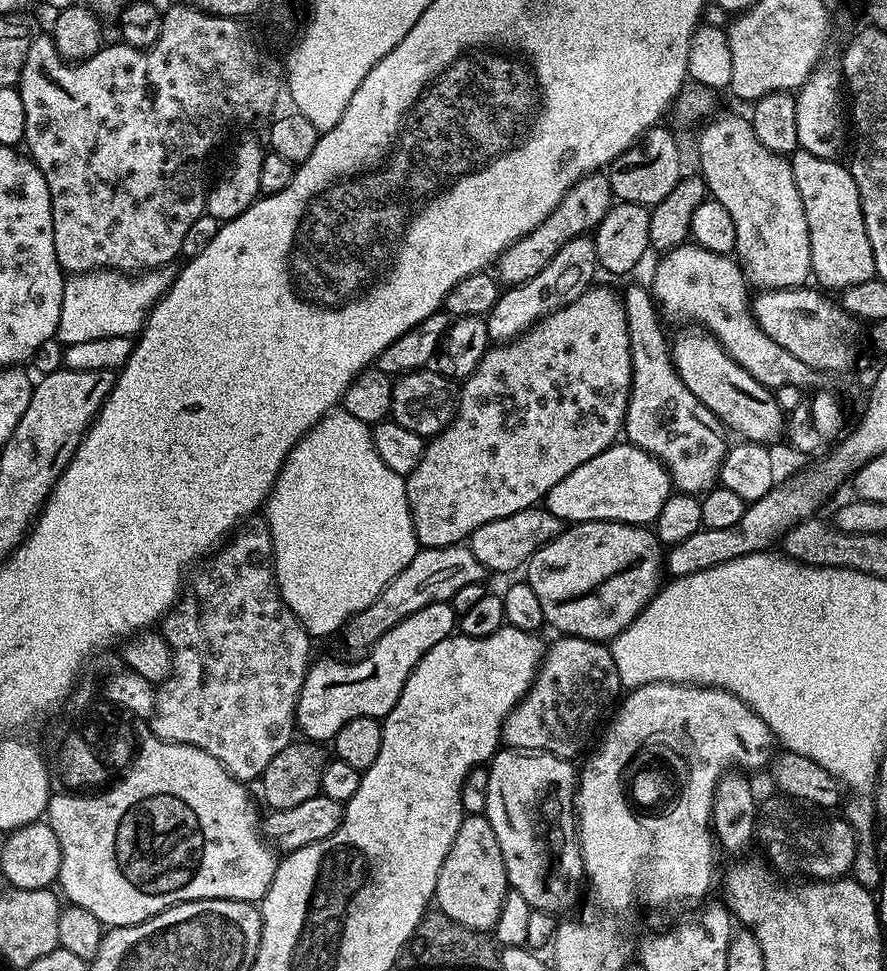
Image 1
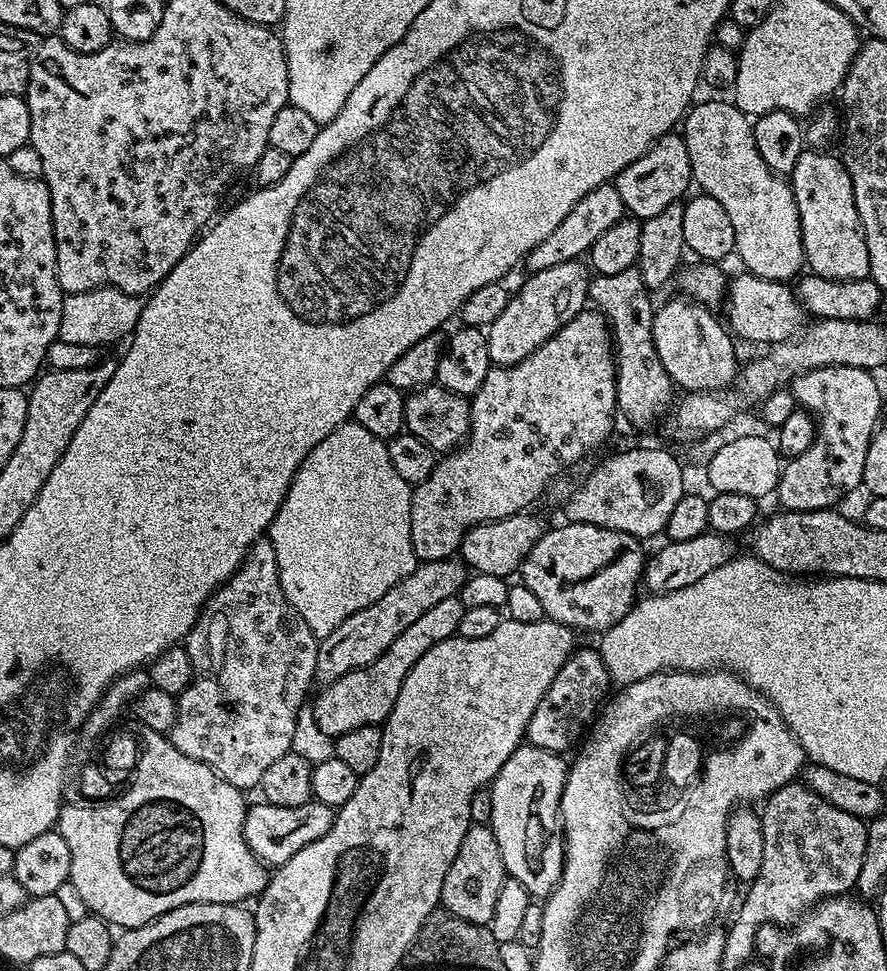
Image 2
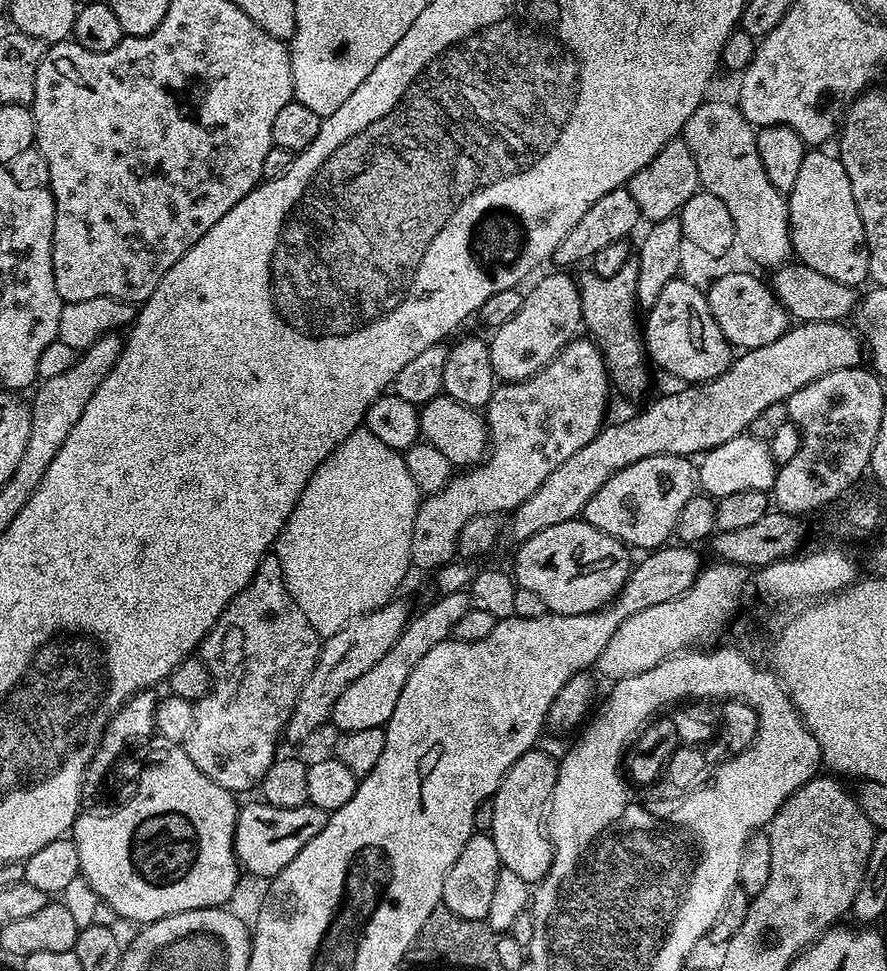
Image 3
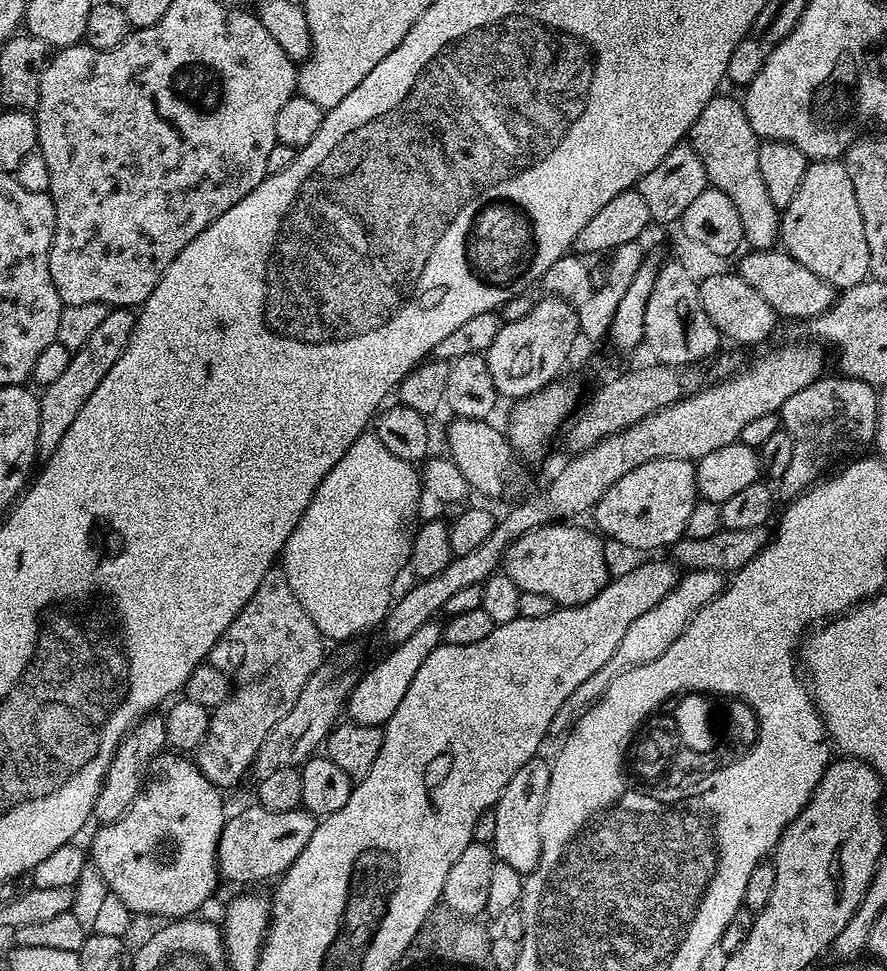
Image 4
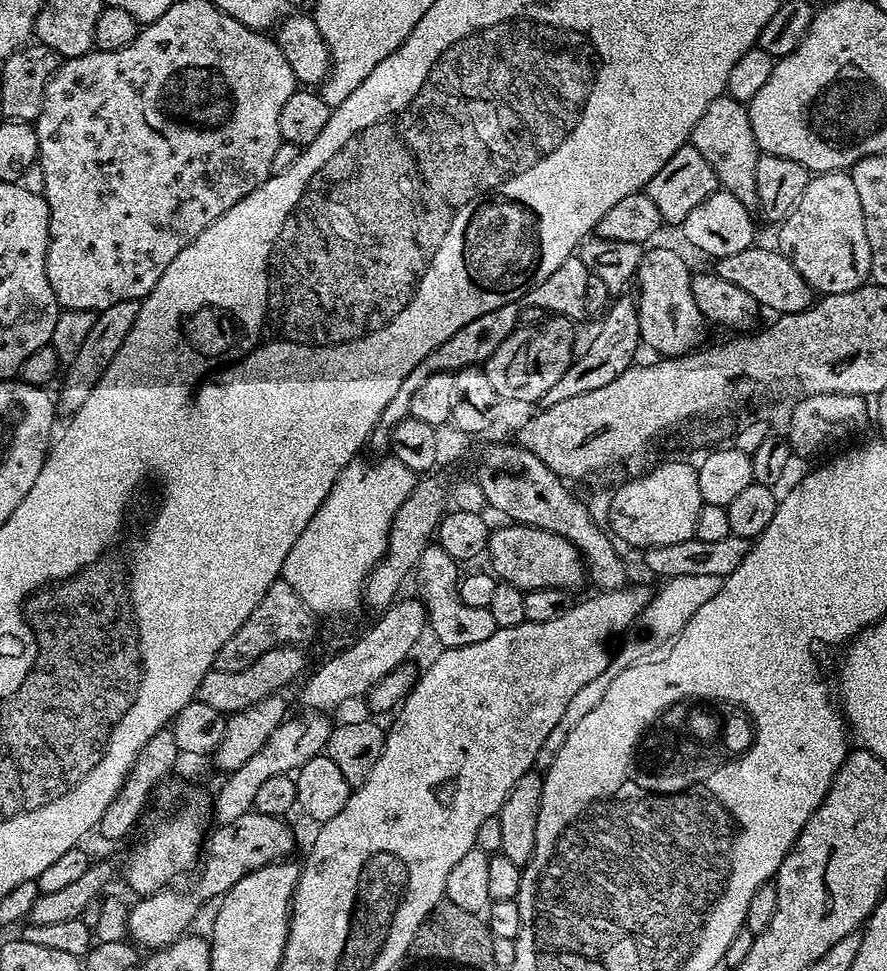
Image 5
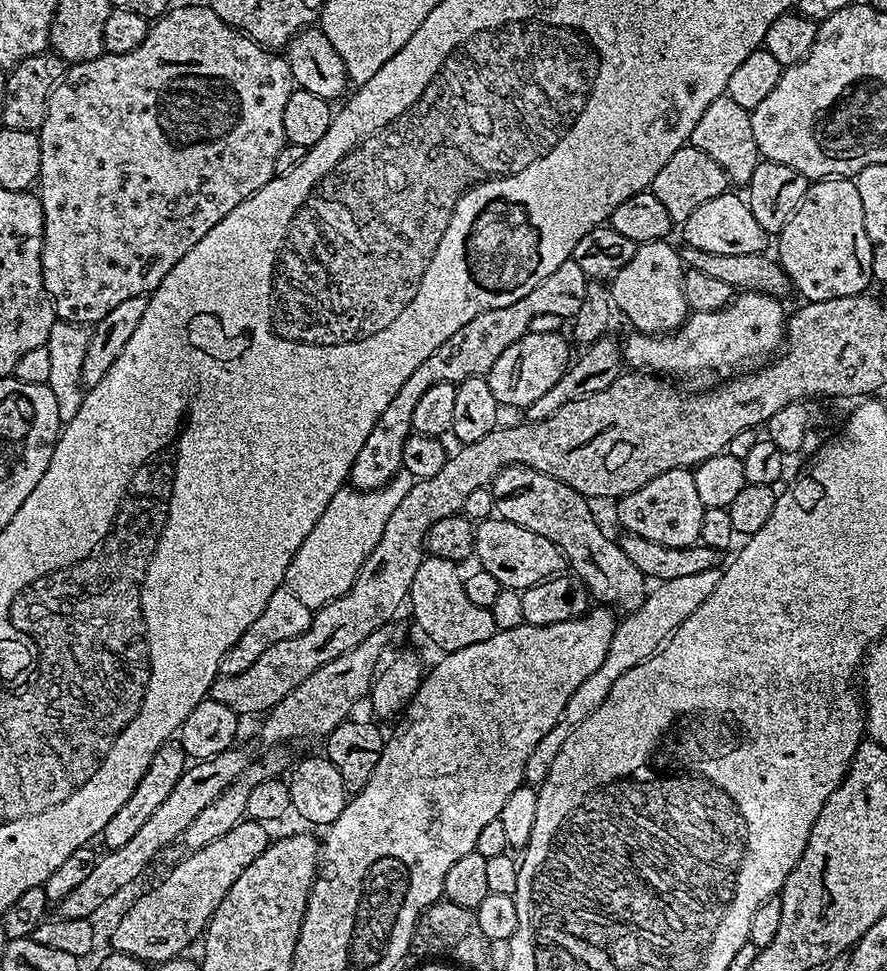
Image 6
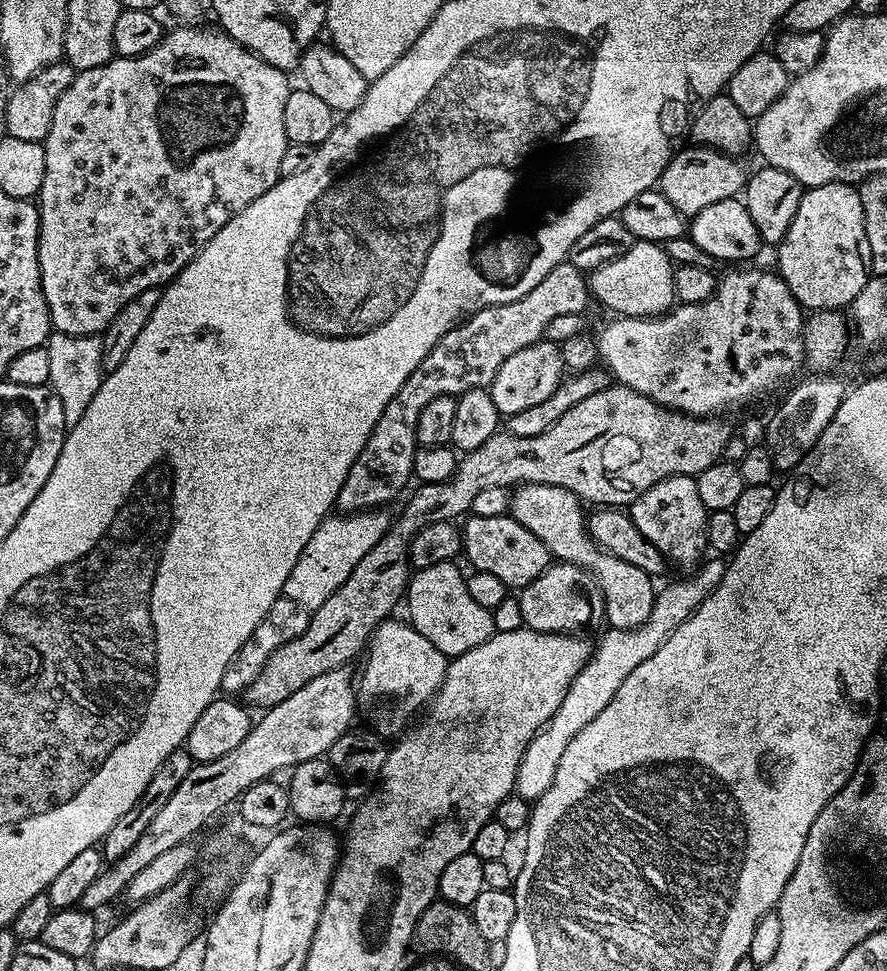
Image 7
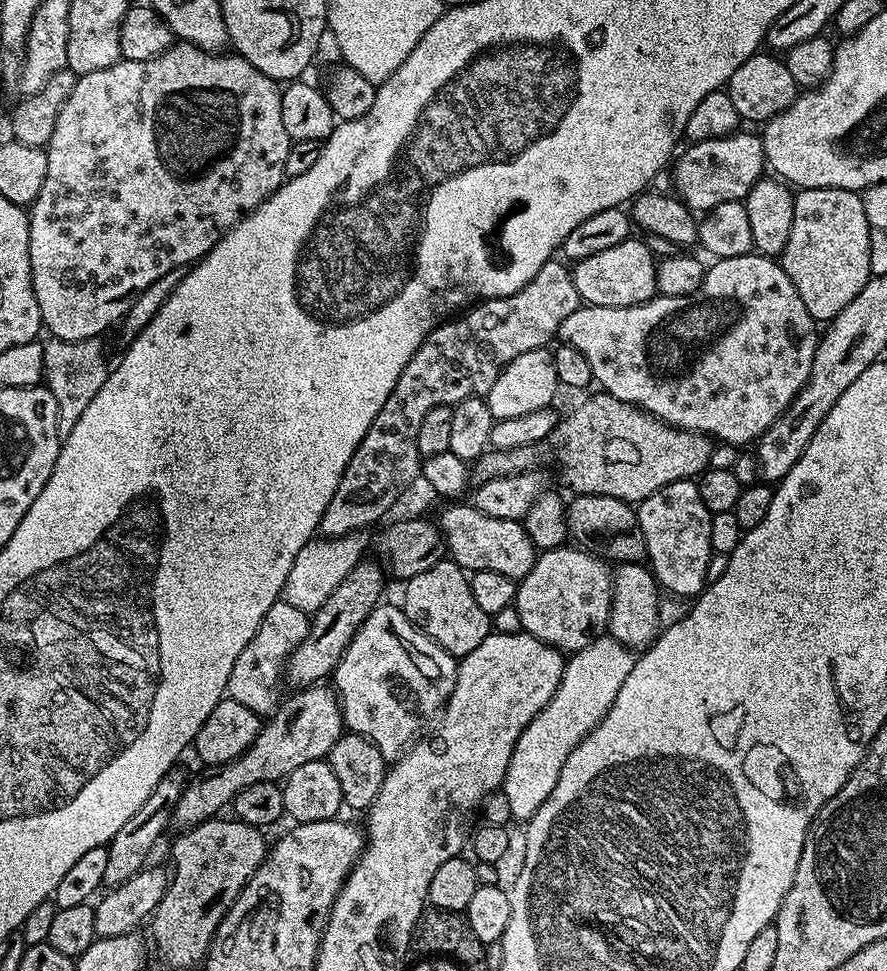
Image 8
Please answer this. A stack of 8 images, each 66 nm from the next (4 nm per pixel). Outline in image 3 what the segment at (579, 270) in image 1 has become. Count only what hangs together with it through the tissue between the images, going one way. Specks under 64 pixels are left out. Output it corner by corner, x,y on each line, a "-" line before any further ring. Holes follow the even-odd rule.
556,270
553,276
544,276
529,291
527,290
521,309
509,321
491,333
488,349
493,373
501,381
515,382
529,380
536,372
541,372
557,354
567,346
569,341
577,339
582,328
582,311
580,308
581,289
577,281
567,276
567,271

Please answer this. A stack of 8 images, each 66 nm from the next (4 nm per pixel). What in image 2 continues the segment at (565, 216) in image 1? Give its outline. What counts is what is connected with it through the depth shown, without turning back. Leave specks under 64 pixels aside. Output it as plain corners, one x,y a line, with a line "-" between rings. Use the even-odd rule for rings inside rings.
609,182
598,186
579,200
570,210
570,214
566,214
566,218
562,218
562,222
558,222
558,226
554,229
554,234
550,234
550,238
538,242
536,249
525,258
523,267
528,268
529,273
533,273
550,270
550,266
558,266
562,262
580,260
583,252
584,255
591,253
594,242
598,242
598,238
602,238
602,234
606,234
606,230
610,230
610,226
625,219
625,216
624,203
622,198
618,198
615,183

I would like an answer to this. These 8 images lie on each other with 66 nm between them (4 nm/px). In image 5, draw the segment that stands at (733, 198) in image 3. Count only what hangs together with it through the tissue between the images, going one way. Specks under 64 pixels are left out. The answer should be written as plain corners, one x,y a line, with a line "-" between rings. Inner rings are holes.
725,94
719,96
714,102
710,102
710,106
706,106
706,114
702,114
702,118
698,118
698,122
694,126
690,143
693,148
698,150
698,154
702,154
702,158
706,158
706,162
710,162
710,166
716,175
716,183
723,191
734,194
734,198
738,198
738,202
742,202
750,210
757,207
754,166
762,153
760,147
756,145
747,107
741,101

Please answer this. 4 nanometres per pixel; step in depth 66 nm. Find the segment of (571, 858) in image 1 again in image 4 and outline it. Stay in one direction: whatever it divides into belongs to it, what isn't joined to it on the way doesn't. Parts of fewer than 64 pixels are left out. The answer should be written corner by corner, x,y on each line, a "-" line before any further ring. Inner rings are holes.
537,758
526,762
522,770
510,778
506,790
498,798
494,809
498,822
494,829
491,847
502,863
509,863
514,870
521,874
533,872
540,861
542,838
540,837
540,815
546,798
546,790
550,786
552,773
549,761

